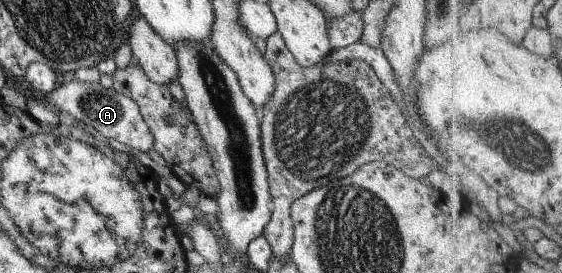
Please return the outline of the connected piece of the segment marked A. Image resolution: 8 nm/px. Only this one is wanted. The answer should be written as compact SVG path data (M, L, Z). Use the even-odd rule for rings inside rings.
M73 79L51 90L46 95L38 95L38 100L43 100L55 111L72 115L77 124L91 130L102 140L109 138L132 147L137 151L147 153L152 149L153 136L139 113L137 104L126 95L118 94L112 87L102 87L99 82L89 83Z

